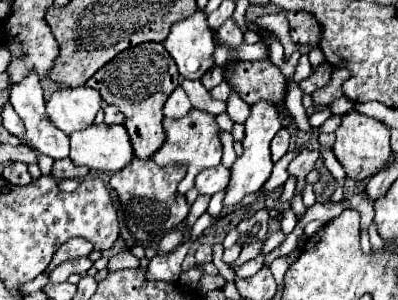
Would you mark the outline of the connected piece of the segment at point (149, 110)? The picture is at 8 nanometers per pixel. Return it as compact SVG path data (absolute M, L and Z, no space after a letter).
M144 42L140 46L128 48L104 64L86 86L96 88L106 104L118 106L126 116L126 130L130 134L136 158L150 158L164 142L162 130L162 106L172 90L178 86L178 68L174 58L168 56L162 42Z

